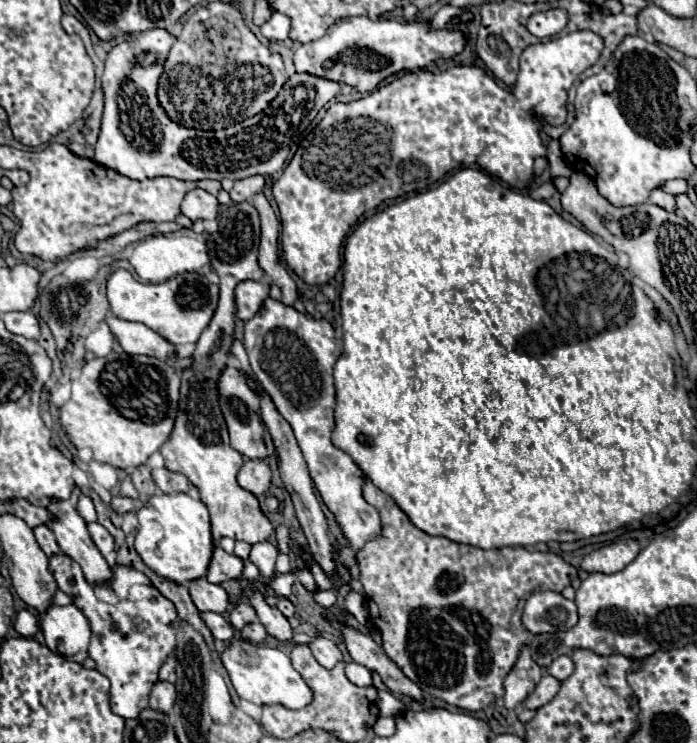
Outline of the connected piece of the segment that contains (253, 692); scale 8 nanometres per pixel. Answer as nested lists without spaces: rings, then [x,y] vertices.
[[[232,640],[220,654],[220,660],[230,676],[236,694],[244,700],[250,700],[258,706],[286,704],[294,710],[304,708],[312,700],[310,688],[306,686],[302,676],[298,676],[298,672],[292,668],[290,658],[278,648],[270,648],[266,644],[252,644],[248,640]]]

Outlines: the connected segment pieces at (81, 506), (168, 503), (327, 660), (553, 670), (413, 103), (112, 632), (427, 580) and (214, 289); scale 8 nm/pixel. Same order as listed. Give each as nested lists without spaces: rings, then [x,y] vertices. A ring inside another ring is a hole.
[[[81,494],[78,500],[77,508],[80,516],[84,518],[86,523],[97,521],[97,514],[95,511],[95,507],[90,497]]]
[[[184,492],[154,494],[142,508],[136,510],[136,516],[140,522],[134,542],[136,552],[156,574],[174,580],[176,584],[206,576],[214,546],[210,534],[210,518],[204,502]]]
[[[316,636],[308,646],[310,646],[314,658],[316,658],[324,668],[334,668],[334,666],[338,664],[338,660],[342,660],[342,654],[340,654],[338,646],[336,646],[332,640],[324,638],[324,636]]]
[[[560,656],[556,658],[548,668],[546,668],[546,674],[554,676],[556,680],[566,680],[570,676],[570,672],[574,672],[574,662],[570,656]]]
[[[572,32],[572,34],[566,34],[558,40],[552,40],[552,42],[546,42],[546,44],[536,44],[536,46],[530,46],[522,52],[520,56],[520,74],[518,74],[518,82],[514,88],[504,88],[504,86],[498,86],[482,68],[478,66],[454,66],[446,72],[440,72],[440,74],[432,74],[428,70],[418,70],[418,72],[404,72],[402,76],[398,76],[396,80],[392,80],[390,84],[384,84],[380,88],[376,88],[374,92],[366,94],[364,98],[360,100],[354,100],[354,102],[348,102],[348,104],[342,104],[342,102],[336,102],[332,104],[328,110],[326,110],[326,116],[320,120],[320,124],[312,130],[312,140],[308,144],[308,140],[302,142],[302,146],[296,150],[294,158],[290,160],[290,164],[286,166],[286,170],[282,172],[282,176],[274,182],[274,200],[278,204],[278,210],[280,210],[280,220],[282,220],[282,254],[284,254],[284,260],[286,264],[294,270],[296,276],[300,276],[306,284],[326,284],[334,278],[334,274],[340,270],[342,266],[342,242],[344,238],[348,236],[350,228],[358,222],[358,218],[368,212],[368,210],[374,210],[378,208],[382,202],[386,200],[392,200],[396,196],[404,196],[404,194],[410,194],[410,192],[426,192],[430,188],[430,184],[438,182],[444,174],[452,172],[454,168],[460,168],[460,166],[470,166],[470,164],[478,164],[482,166],[484,170],[496,174],[502,182],[506,182],[510,188],[516,188],[516,190],[522,190],[526,188],[530,182],[532,182],[532,168],[534,168],[534,158],[538,156],[546,156],[546,148],[544,144],[540,142],[540,122],[536,122],[532,116],[534,114],[540,114],[544,122],[550,122],[550,124],[564,124],[566,120],[566,94],[568,94],[568,88],[572,86],[572,82],[578,78],[580,72],[584,72],[586,68],[594,66],[598,62],[598,56],[602,52],[602,38],[596,36],[594,32]]]
[[[62,552],[50,556],[48,568],[58,588],[72,598],[74,606],[80,608],[90,622],[92,638],[88,656],[96,662],[96,670],[110,680],[112,712],[122,718],[138,716],[138,712],[148,706],[148,694],[158,682],[160,666],[176,646],[174,634],[180,626],[180,618],[174,604],[132,566],[114,564],[112,578],[102,584],[86,582],[80,566]]]
[[[370,480],[364,484],[364,498],[378,510],[382,532],[364,544],[356,558],[366,592],[366,606],[372,622],[382,632],[386,656],[416,682],[422,692],[462,710],[476,712],[486,708],[502,694],[502,680],[514,666],[520,648],[528,642],[528,630],[520,620],[524,602],[538,590],[562,592],[574,576],[578,576],[576,568],[552,552],[530,552],[522,546],[482,550],[442,536],[430,536],[416,528],[398,504]]]
[[[120,268],[110,274],[106,294],[110,310],[116,318],[128,322],[142,322],[174,346],[198,342],[200,334],[210,324],[218,304],[218,286],[210,284],[204,276],[196,272],[186,272],[160,284],[144,284],[138,282],[128,270]]]

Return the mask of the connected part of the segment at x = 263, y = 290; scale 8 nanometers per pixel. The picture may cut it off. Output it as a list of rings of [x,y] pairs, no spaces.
[[[240,282],[234,288],[236,316],[240,320],[250,320],[262,306],[262,300],[268,296],[268,284],[262,282]]]

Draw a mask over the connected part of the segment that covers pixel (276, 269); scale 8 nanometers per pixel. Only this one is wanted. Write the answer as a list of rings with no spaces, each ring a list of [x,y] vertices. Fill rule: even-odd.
[[[262,192],[254,194],[252,204],[258,210],[260,222],[262,222],[258,264],[272,278],[272,282],[282,290],[280,302],[286,306],[292,306],[296,300],[296,284],[290,278],[290,274],[286,272],[286,268],[278,256],[278,218],[276,218],[270,202],[266,200],[266,196]]]

